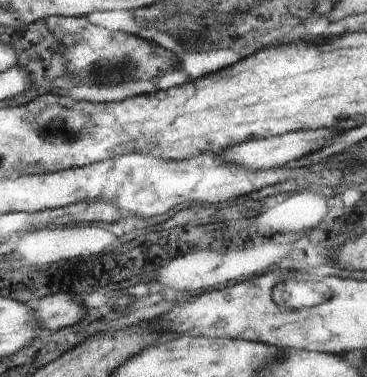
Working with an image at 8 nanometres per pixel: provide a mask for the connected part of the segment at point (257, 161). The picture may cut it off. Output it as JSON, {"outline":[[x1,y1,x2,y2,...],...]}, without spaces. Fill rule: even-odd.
{"outline":[[317,128,316,130,299,130,288,134,281,134,272,138,252,139,241,142,237,146,231,146,219,155,224,160,240,163,243,167,252,170,277,169,293,161,301,160,317,153,321,147,329,145,333,137,343,134,333,128]]}

